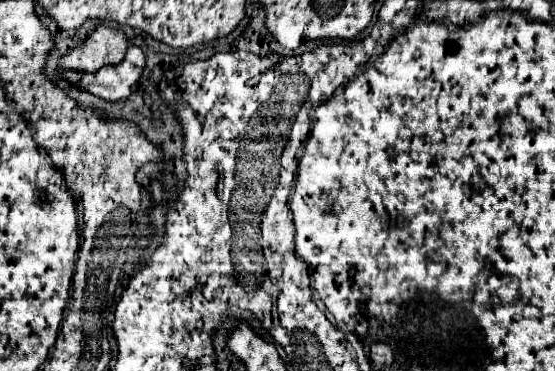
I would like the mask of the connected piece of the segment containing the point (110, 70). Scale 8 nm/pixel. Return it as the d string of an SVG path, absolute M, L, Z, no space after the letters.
M131 45L125 59L119 65L109 65L99 69L99 73L77 73L77 71L65 71L63 77L71 81L77 89L89 91L105 101L123 101L129 99L139 83L141 83L141 73L145 69L145 53Z

